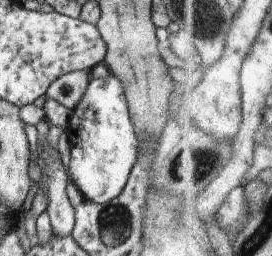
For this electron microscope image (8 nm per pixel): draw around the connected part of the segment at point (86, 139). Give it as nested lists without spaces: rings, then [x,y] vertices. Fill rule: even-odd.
[[[111,73],[105,78],[91,78],[83,99],[70,117],[66,128],[71,144],[69,178],[75,182],[84,199],[99,205],[108,205],[123,193],[141,152],[141,140],[138,139],[137,129],[134,127],[123,84]]]

